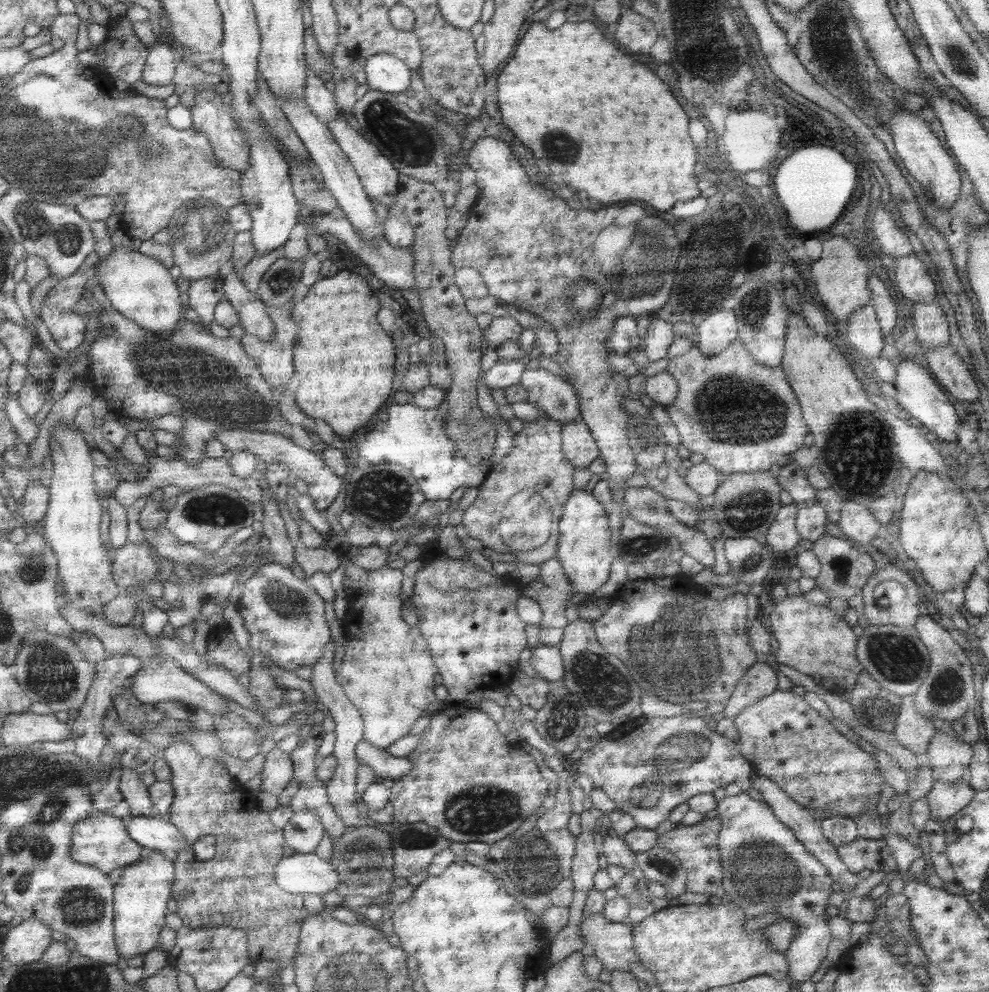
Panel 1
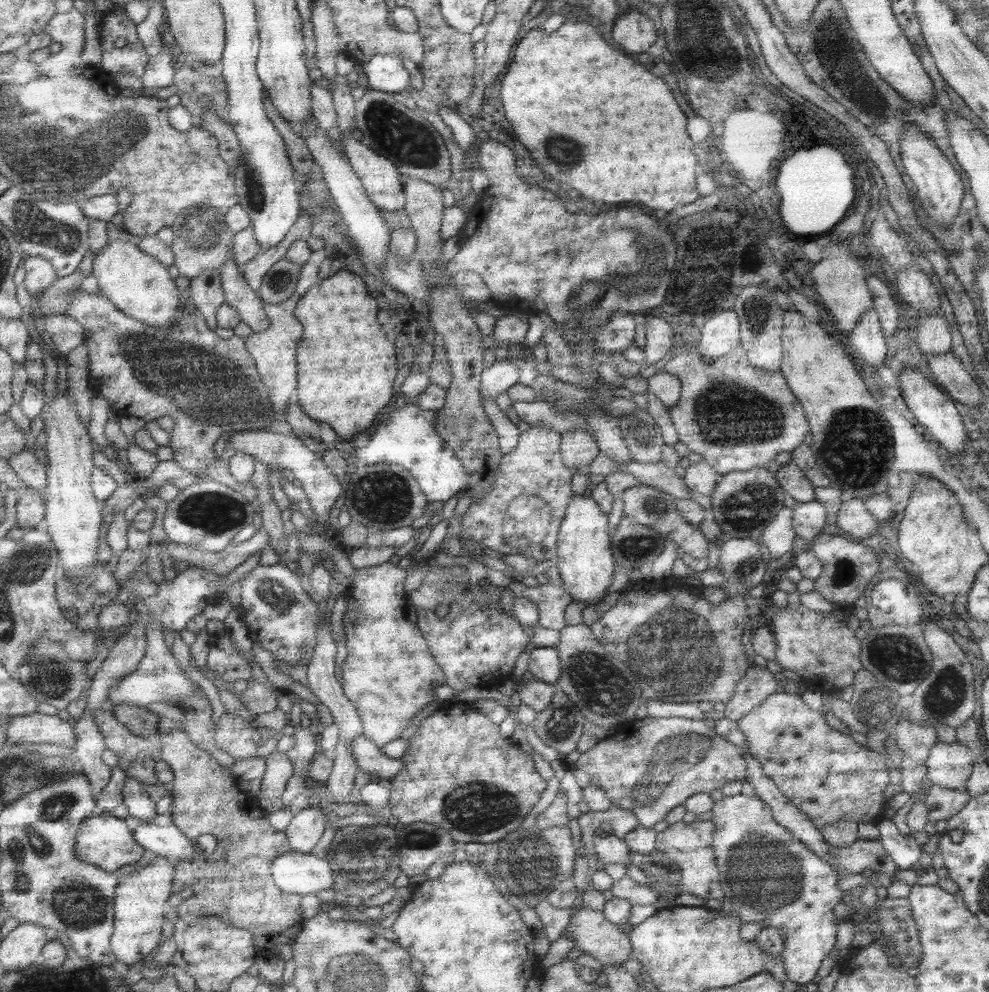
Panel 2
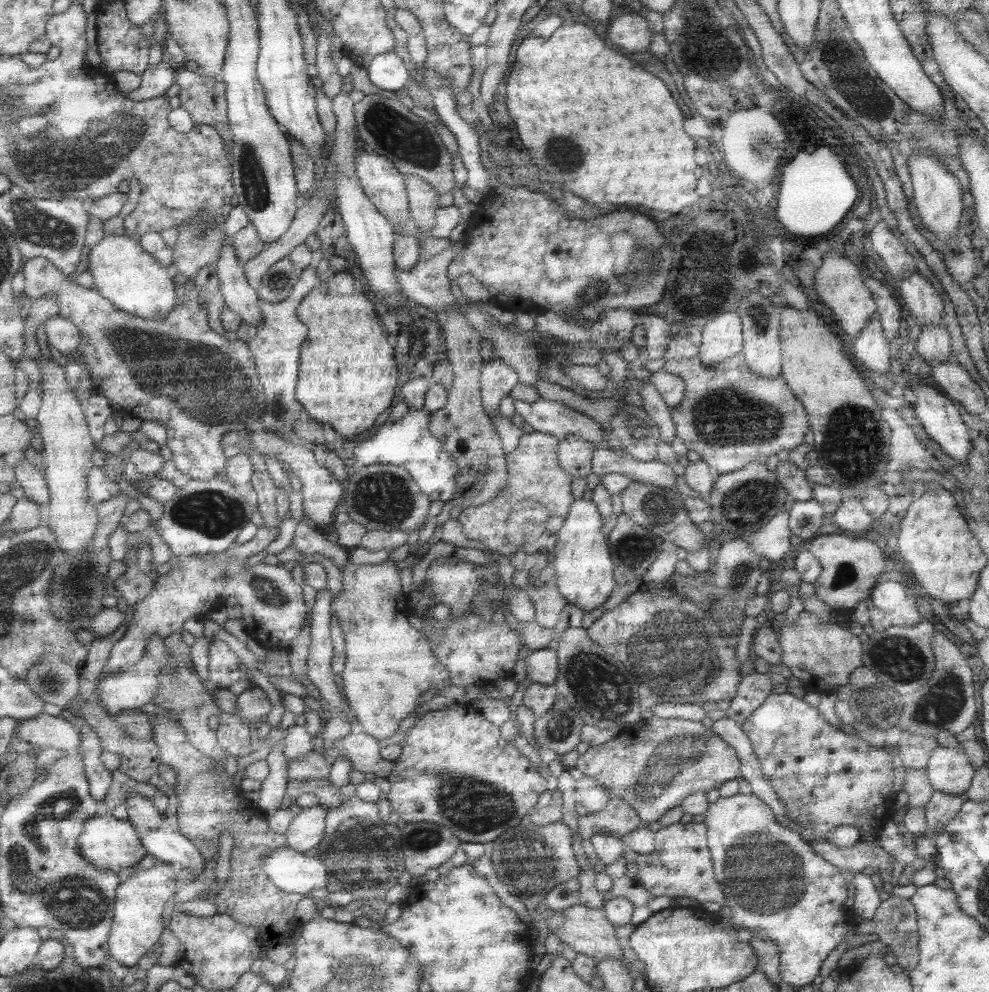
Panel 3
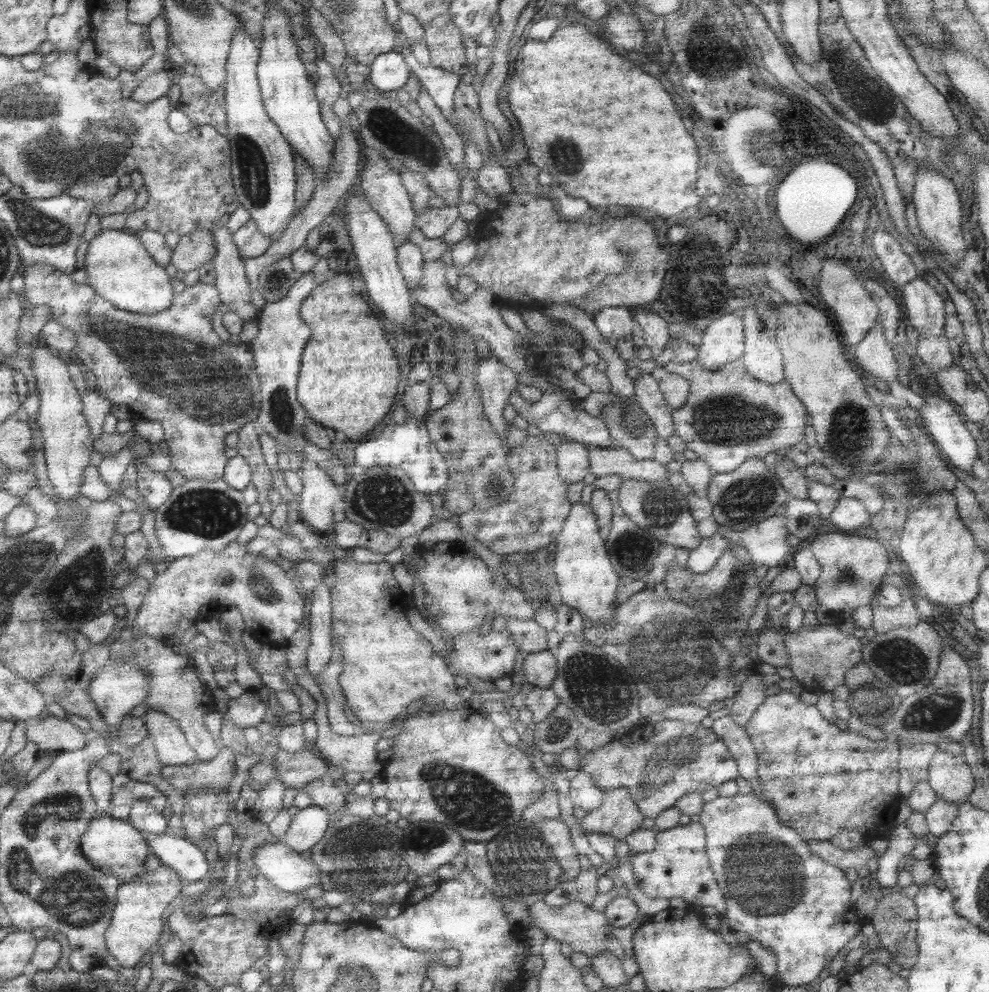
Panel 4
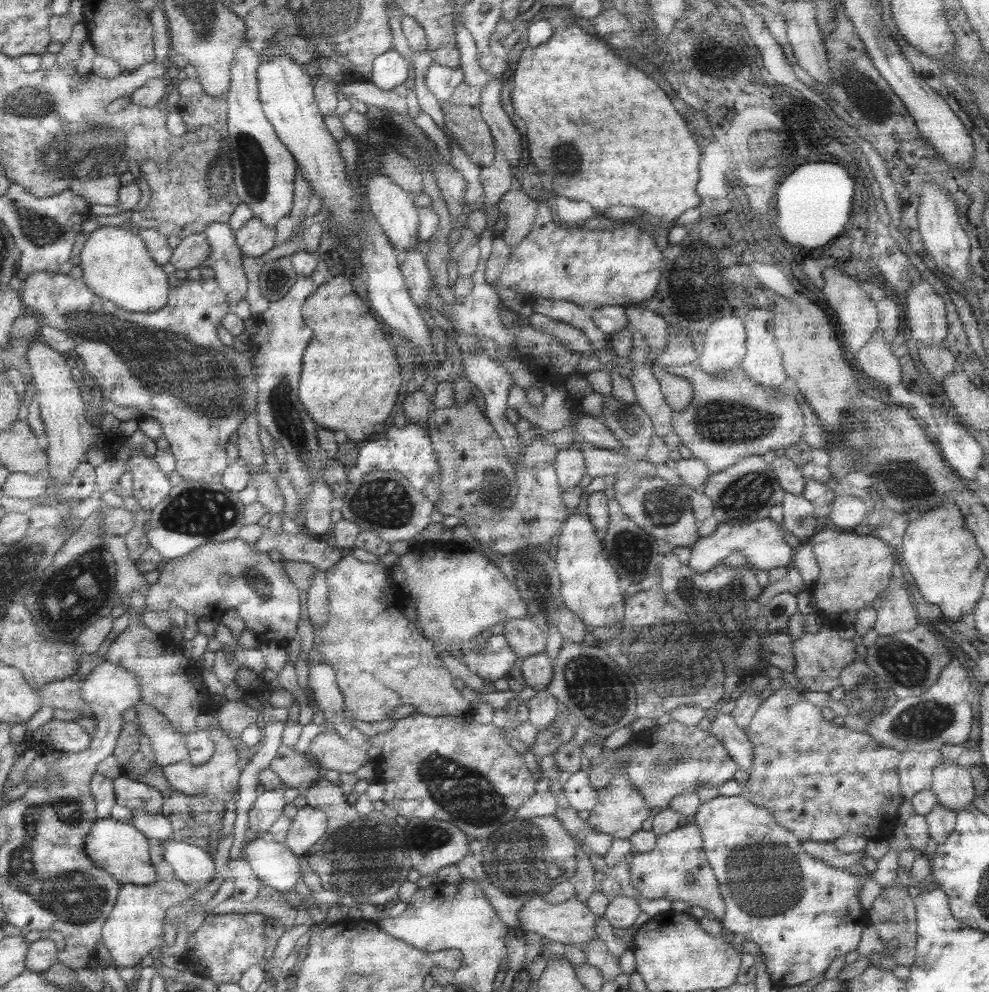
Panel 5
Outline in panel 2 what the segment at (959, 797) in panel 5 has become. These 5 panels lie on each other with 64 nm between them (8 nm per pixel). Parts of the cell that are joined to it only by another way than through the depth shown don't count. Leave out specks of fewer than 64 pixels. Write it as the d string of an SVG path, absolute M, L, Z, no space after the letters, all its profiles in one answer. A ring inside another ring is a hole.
M935 738L927 760L927 782L931 786L953 788L959 792L967 790L967 778L973 768L973 752L957 742L943 744Z

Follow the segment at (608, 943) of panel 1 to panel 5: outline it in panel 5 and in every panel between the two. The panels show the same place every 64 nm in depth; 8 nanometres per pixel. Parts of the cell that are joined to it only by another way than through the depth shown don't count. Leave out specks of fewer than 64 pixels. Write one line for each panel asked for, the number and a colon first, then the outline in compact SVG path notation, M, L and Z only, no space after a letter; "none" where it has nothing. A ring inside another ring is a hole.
2: M579 908L571 916L567 930L573 936L575 948L593 956L603 966L621 966L631 958L629 934L623 932L625 926L611 926L603 912Z
3: M575 904L563 910L563 924L557 928L555 936L563 946L569 946L577 954L589 956L595 962L615 958L623 960L623 948L615 936L615 926L607 922L603 908L593 910Z
4: M543 900L535 902L531 906L531 928L539 928L547 938L557 940L559 944L567 944L573 952L585 954L589 958L593 958L601 952L609 952L607 950L609 948L607 926L609 926L609 922L607 922L605 914L601 912L601 906L591 908L577 900L571 904L565 904L563 908L547 908L547 904Z
5: M541 896L533 898L529 902L523 904L521 912L519 912L519 928L521 932L535 932L551 942L561 942L565 946L573 946L579 950L587 950L587 946L591 944L591 940L597 940L597 934L593 932L595 922L601 920L601 912L599 908L589 908L585 902L577 900L575 896L563 904L547 904Z

